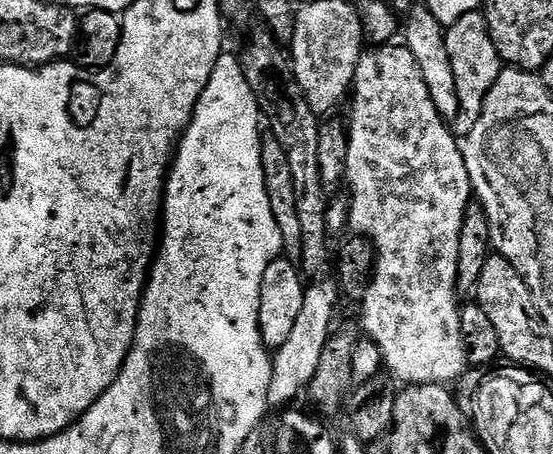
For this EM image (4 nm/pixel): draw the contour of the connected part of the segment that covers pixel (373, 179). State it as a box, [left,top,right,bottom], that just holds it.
[344,42,473,386]

